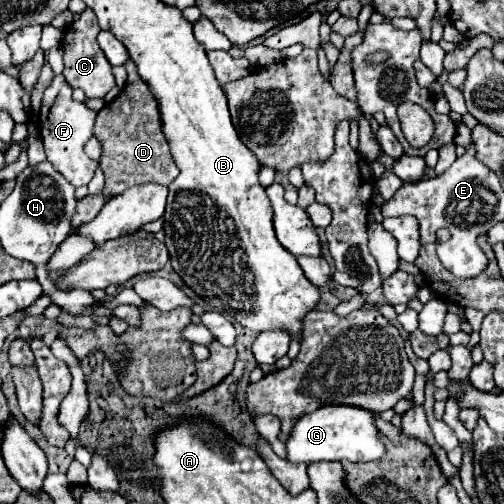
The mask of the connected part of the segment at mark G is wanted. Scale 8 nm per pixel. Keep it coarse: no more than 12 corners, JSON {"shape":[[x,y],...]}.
{"shape":[[322,406],[286,440],[294,464],[382,458],[374,414]]}

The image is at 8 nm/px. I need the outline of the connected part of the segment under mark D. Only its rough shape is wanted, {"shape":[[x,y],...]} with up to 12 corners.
{"shape":[[124,66],[128,82],[98,112],[102,194],[84,196],[74,228],[106,194],[178,176],[156,100]]}

